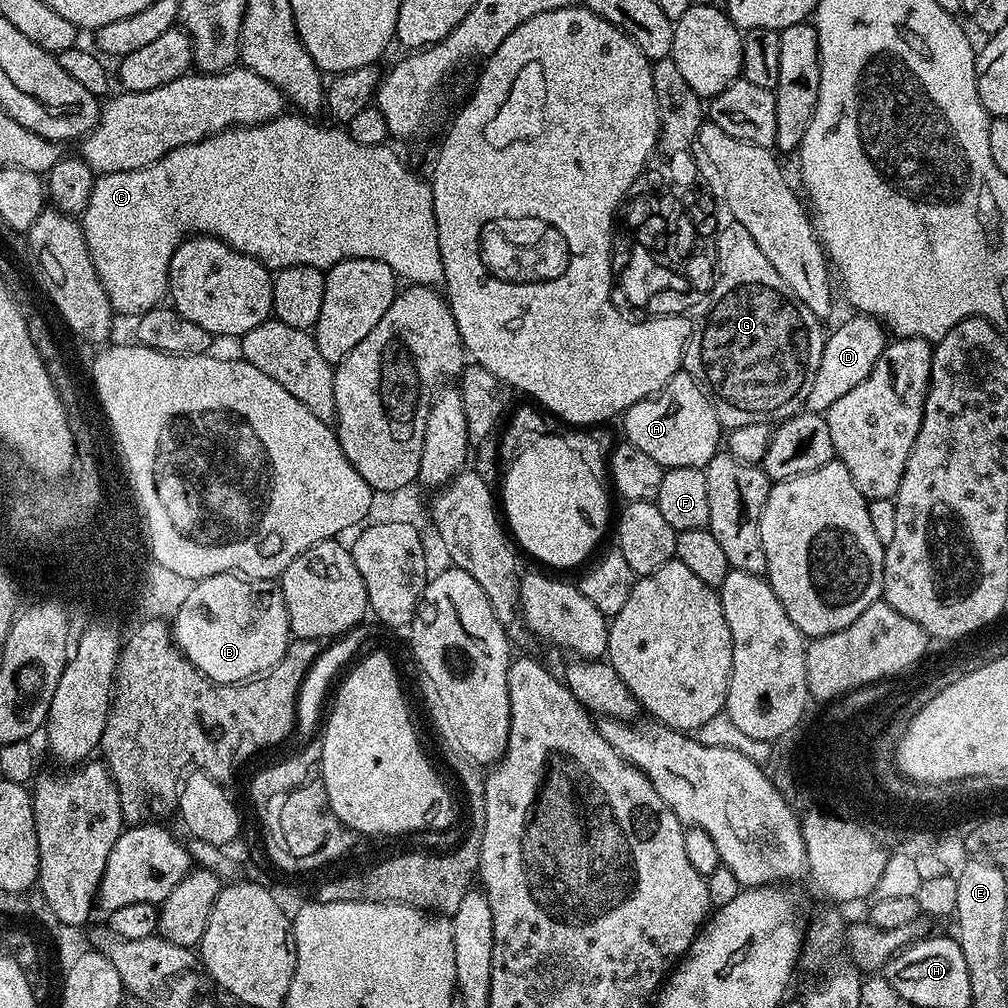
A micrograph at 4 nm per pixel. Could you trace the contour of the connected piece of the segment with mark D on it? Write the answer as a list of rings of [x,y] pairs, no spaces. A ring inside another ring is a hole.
[[[852,314],[849,320],[844,320],[836,329],[827,333],[824,349],[822,350],[822,362],[818,362],[818,374],[814,386],[808,395],[807,411],[827,413],[838,398],[850,394],[858,382],[862,382],[874,370],[874,362],[882,354],[886,343],[886,329],[881,321],[873,316]]]

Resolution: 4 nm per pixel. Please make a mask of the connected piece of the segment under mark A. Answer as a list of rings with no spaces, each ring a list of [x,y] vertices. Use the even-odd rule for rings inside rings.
[[[687,370],[677,372],[655,396],[627,408],[622,413],[623,420],[627,443],[642,450],[642,454],[650,454],[666,470],[682,466],[704,468],[717,455],[716,447],[722,444],[718,414],[707,392]]]

